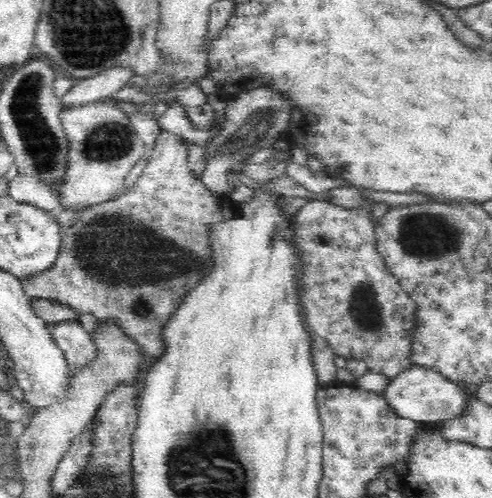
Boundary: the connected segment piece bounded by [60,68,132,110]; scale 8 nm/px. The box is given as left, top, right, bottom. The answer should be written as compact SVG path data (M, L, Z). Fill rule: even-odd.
M112 68L92 78L79 79L76 81L75 85L60 98L62 110L78 108L100 100L112 100L112 96L115 92L118 92L131 76L132 71L130 71L130 69Z

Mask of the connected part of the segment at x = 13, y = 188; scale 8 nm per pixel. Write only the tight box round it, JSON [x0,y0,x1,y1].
[9,176,62,215]

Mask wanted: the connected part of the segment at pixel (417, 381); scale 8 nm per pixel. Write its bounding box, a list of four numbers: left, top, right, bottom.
[381,364,469,422]

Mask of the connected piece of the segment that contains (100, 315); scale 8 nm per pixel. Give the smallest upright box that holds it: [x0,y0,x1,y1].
[21,129,238,358]

